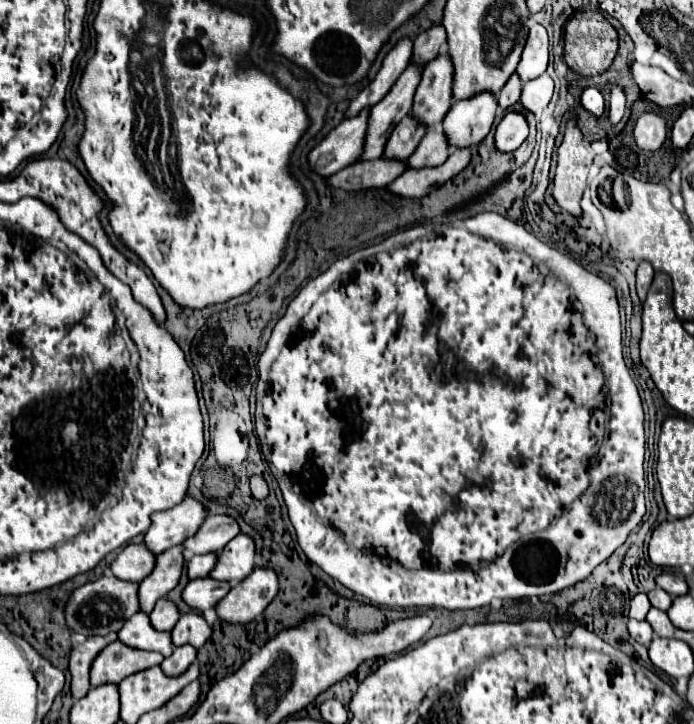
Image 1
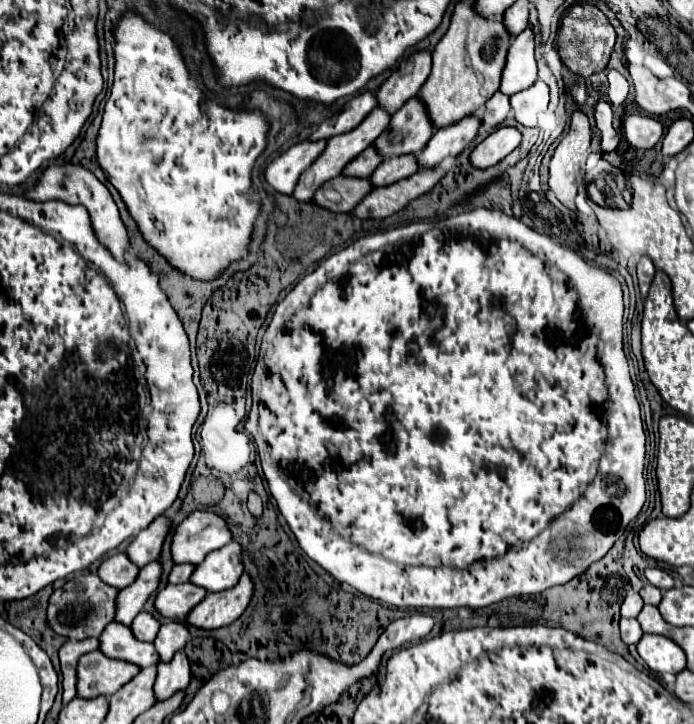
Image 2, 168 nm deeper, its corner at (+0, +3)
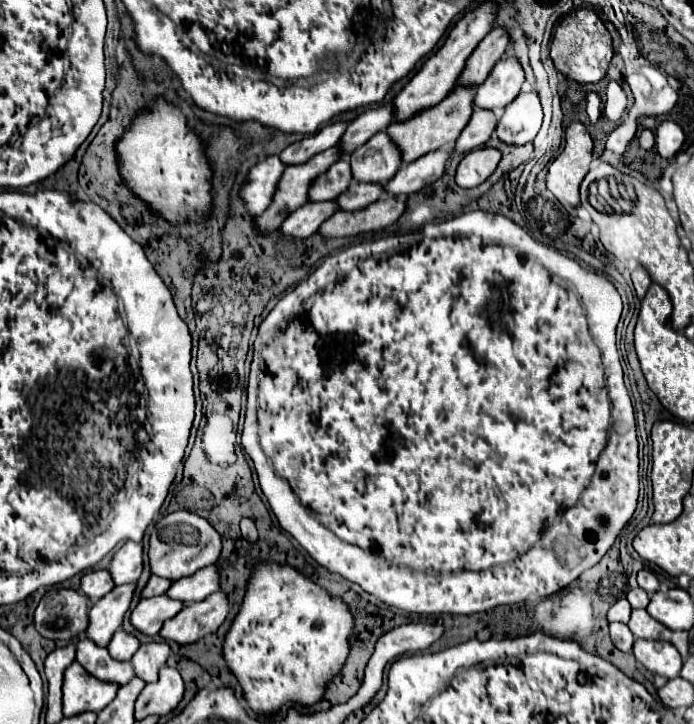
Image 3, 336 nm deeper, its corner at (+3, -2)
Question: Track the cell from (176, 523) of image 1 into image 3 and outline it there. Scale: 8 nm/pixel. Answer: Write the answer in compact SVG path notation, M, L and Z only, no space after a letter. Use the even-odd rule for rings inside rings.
M126 541L114 553L114 559L108 569L116 585L138 581L142 573L142 555L144 555L144 547L142 543L136 543L136 541Z

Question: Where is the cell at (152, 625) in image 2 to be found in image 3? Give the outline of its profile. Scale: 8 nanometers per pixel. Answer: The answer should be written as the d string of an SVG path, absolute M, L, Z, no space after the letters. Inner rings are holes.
M118 629L108 645L108 651L114 659L120 659L120 661L128 661L132 659L132 655L138 651L140 647L140 641L136 635L124 631L124 629Z

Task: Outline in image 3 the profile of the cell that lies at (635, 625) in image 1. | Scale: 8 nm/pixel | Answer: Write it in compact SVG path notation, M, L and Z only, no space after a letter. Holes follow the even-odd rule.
M610 623L610 637L612 637L612 643L620 651L624 651L624 653L632 651L634 635L628 631L628 625L624 625L624 623Z

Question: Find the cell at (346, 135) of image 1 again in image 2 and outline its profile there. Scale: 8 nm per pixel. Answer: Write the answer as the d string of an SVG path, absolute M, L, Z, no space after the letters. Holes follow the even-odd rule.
M299 142L291 146L287 152L277 156L263 172L265 182L279 194L289 194L293 192L297 178L303 170L307 170L315 158L323 152L325 142Z

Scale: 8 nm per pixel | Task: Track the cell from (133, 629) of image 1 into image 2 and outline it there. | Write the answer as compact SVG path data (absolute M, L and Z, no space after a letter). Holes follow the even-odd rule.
M111 622L101 632L99 640L101 640L99 650L113 660L125 660L139 668L147 668L147 666L159 662L159 656L157 656L157 650L153 648L153 644L135 640L129 626Z

